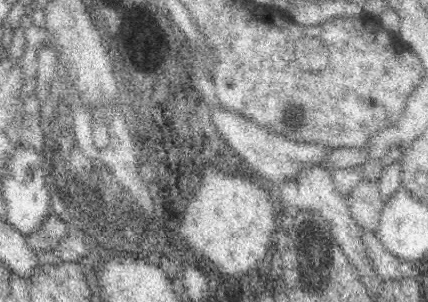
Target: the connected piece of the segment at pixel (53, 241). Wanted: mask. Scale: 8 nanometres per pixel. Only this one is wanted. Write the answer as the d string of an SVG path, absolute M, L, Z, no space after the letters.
M51 211L45 215L45 219L41 219L41 223L37 229L29 233L21 233L27 246L31 250L37 251L50 251L51 247L57 245L57 241L61 237L65 237L69 233L69 225Z

